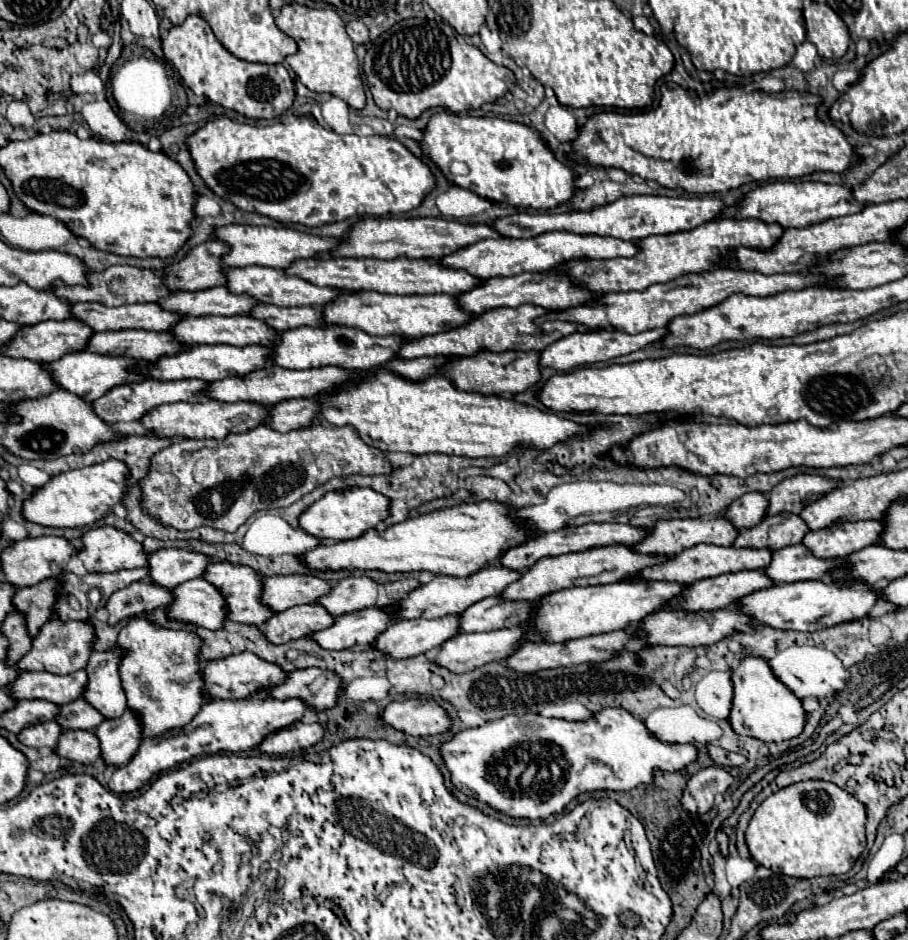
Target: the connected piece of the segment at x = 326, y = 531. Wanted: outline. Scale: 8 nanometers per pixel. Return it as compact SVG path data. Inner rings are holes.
M343 488L325 494L321 500L309 506L301 514L299 524L305 532L321 540L351 540L363 536L363 532L369 528L377 528L389 516L389 506L389 498L375 492L373 488Z

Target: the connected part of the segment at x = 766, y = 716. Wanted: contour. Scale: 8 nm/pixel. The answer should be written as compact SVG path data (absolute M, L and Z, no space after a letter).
M747 656L733 668L733 710L729 722L737 734L751 736L763 742L783 742L799 736L807 722L807 712L803 710L801 700L771 672L771 666L765 658Z

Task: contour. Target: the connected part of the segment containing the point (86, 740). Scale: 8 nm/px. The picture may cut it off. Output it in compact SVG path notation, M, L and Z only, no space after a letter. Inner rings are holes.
M65 730L59 738L57 754L79 764L93 764L101 758L99 738L93 730Z

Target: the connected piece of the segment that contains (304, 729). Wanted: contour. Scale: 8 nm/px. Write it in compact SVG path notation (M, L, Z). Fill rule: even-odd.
M295 722L287 728L281 728L279 732L273 732L267 736L261 744L259 750L267 754L287 754L293 750L303 750L311 748L317 744L325 734L325 728L321 724L305 724L305 722Z

